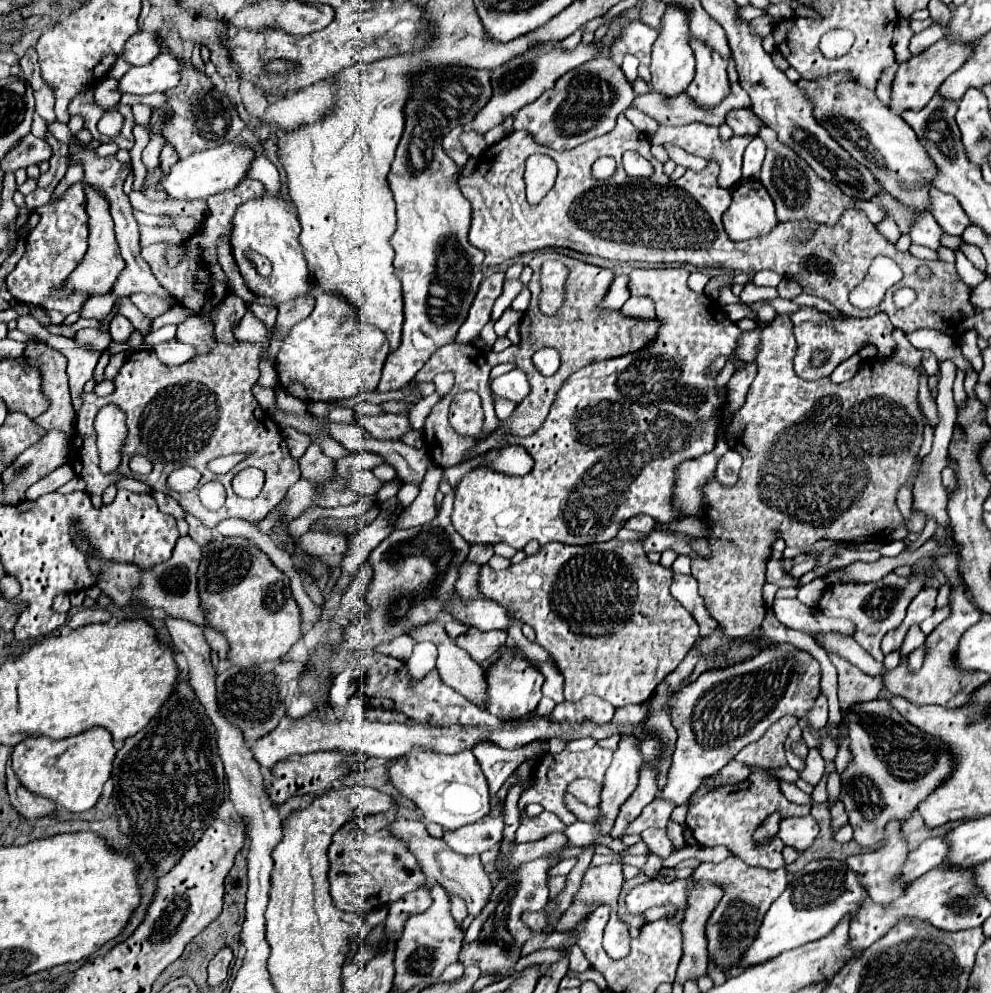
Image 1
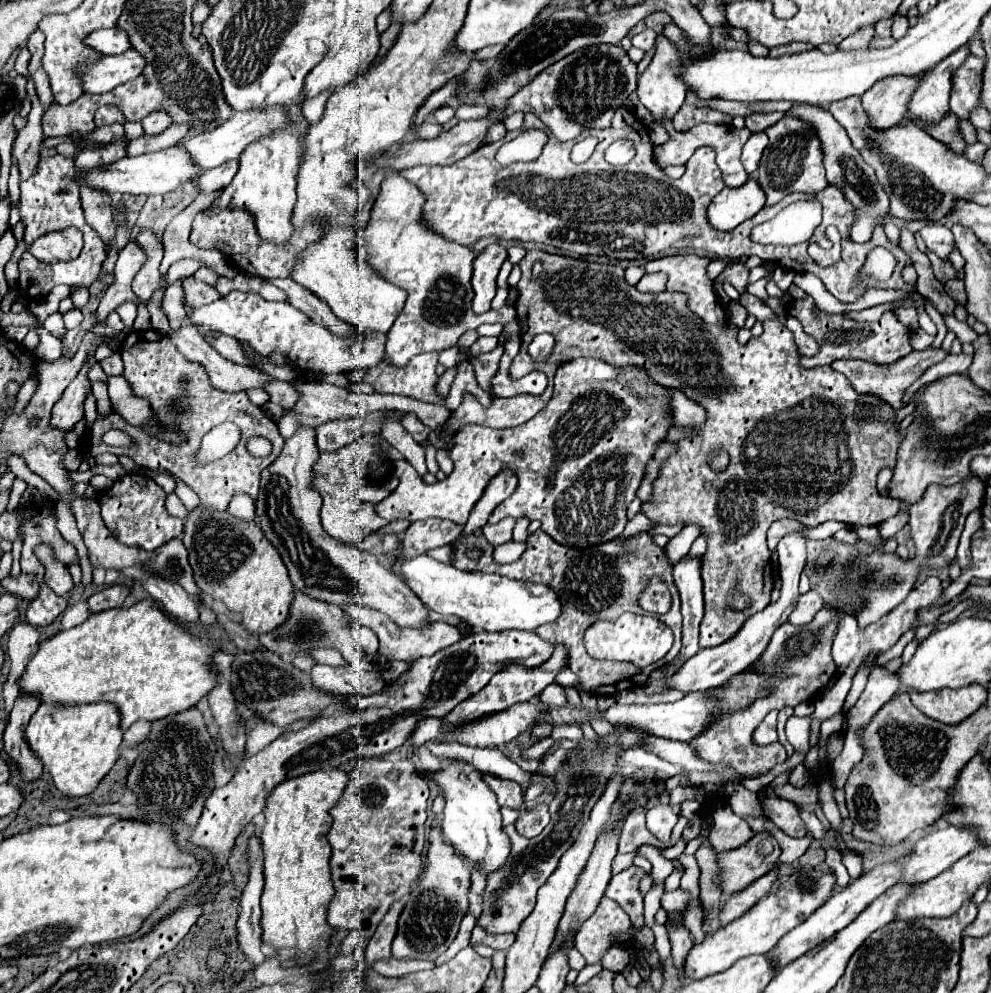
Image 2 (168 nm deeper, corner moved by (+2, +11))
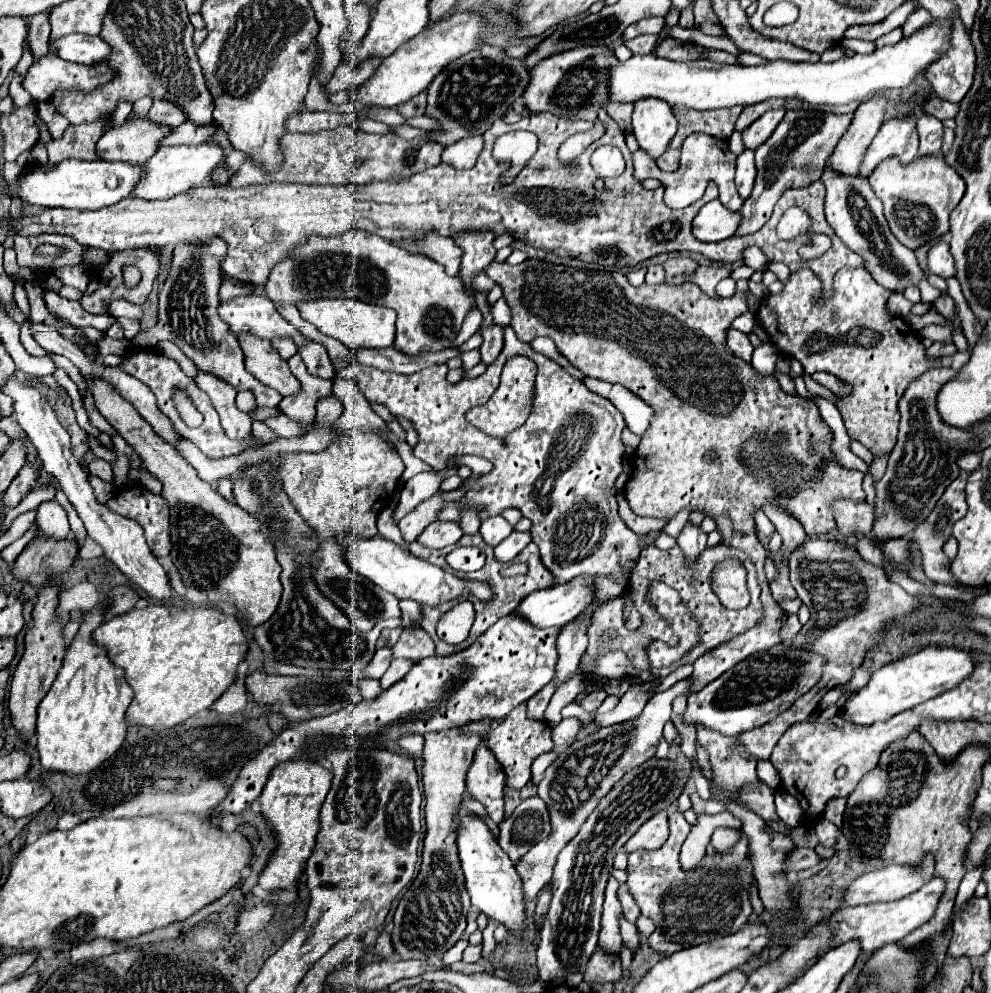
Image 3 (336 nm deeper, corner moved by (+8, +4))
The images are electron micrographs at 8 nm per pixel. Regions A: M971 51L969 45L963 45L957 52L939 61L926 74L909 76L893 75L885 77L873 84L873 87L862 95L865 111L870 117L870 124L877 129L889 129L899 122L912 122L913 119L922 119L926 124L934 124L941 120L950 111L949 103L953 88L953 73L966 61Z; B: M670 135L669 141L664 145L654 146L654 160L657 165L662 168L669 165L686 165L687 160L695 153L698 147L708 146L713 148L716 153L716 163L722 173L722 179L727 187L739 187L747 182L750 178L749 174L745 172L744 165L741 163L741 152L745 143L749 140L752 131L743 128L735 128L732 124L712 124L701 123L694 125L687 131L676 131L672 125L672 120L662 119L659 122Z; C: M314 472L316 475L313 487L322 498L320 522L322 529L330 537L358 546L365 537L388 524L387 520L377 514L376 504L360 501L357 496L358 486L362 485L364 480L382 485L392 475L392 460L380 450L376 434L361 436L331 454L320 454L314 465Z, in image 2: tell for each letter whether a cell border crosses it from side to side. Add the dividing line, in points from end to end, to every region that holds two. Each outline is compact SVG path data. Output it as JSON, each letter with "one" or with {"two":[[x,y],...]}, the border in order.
{"A":{"two":[[924,74],[908,103],[908,111],[902,121]]},"B":"one","C":"one"}

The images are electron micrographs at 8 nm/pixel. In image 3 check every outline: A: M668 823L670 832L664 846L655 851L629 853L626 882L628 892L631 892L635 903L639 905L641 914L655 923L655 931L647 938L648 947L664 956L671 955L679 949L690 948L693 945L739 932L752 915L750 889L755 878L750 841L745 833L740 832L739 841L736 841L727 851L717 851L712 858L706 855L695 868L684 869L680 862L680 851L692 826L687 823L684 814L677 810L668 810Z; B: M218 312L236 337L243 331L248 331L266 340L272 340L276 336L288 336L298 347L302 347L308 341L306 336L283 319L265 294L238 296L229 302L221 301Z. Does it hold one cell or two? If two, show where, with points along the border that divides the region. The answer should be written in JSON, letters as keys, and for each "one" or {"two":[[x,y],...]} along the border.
{"A":"one","B":"one"}

